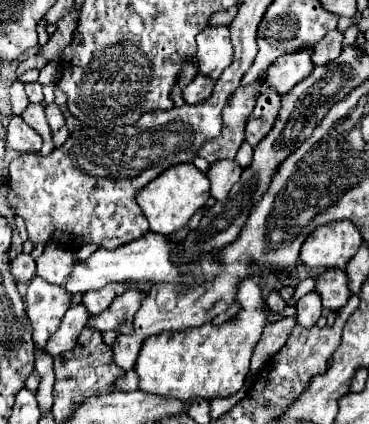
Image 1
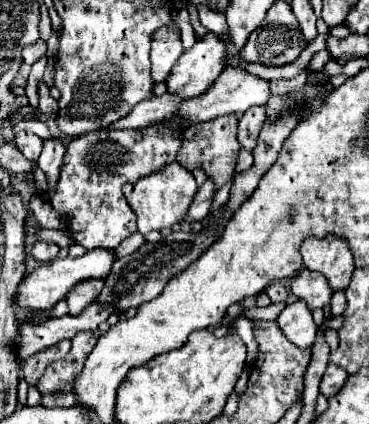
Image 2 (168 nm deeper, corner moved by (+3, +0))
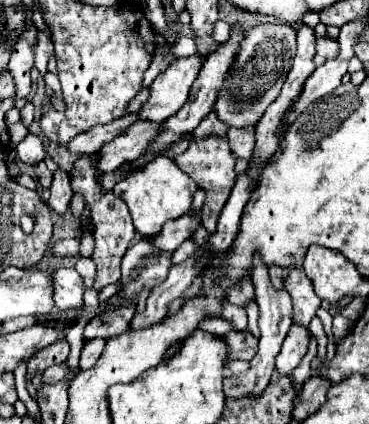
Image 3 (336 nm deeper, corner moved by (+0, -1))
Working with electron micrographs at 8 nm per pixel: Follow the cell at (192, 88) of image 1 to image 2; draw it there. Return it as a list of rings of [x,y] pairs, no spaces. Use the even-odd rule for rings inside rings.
[[[163,94],[161,98],[153,96],[149,100],[139,102],[125,118],[121,118],[121,122],[115,122],[113,126],[107,126],[107,130],[131,130],[131,128],[145,128],[157,120],[169,118],[169,114],[175,114],[179,104],[183,100],[179,100],[175,94]]]

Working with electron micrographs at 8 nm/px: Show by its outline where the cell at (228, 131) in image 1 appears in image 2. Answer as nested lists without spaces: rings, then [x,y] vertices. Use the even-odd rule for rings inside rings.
[[[227,114],[227,116],[219,116],[215,120],[209,120],[209,122],[189,126],[185,130],[185,138],[181,142],[181,150],[177,152],[175,162],[179,162],[183,168],[187,168],[191,172],[195,168],[203,168],[207,178],[213,180],[215,188],[221,188],[223,184],[233,180],[239,150],[241,150],[241,146],[237,142],[237,116]]]

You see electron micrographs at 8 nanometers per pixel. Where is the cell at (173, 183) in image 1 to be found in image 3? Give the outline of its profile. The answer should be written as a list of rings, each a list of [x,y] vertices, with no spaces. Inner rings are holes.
[[[168,157],[152,159],[150,163],[132,171],[126,179],[122,179],[120,183],[114,185],[116,197],[128,205],[134,227],[144,237],[158,235],[166,221],[184,215],[192,205],[194,191],[196,191],[196,183],[192,179],[188,179],[188,175],[184,171],[180,171],[178,165]]]

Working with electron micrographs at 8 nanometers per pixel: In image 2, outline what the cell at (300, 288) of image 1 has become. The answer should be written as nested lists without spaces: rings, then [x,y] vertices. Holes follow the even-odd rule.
[[[283,302],[272,303],[267,307],[253,307],[249,310],[246,310],[243,313],[243,316],[246,316],[250,319],[259,319],[273,321],[276,320],[282,310],[285,308],[286,304]]]

